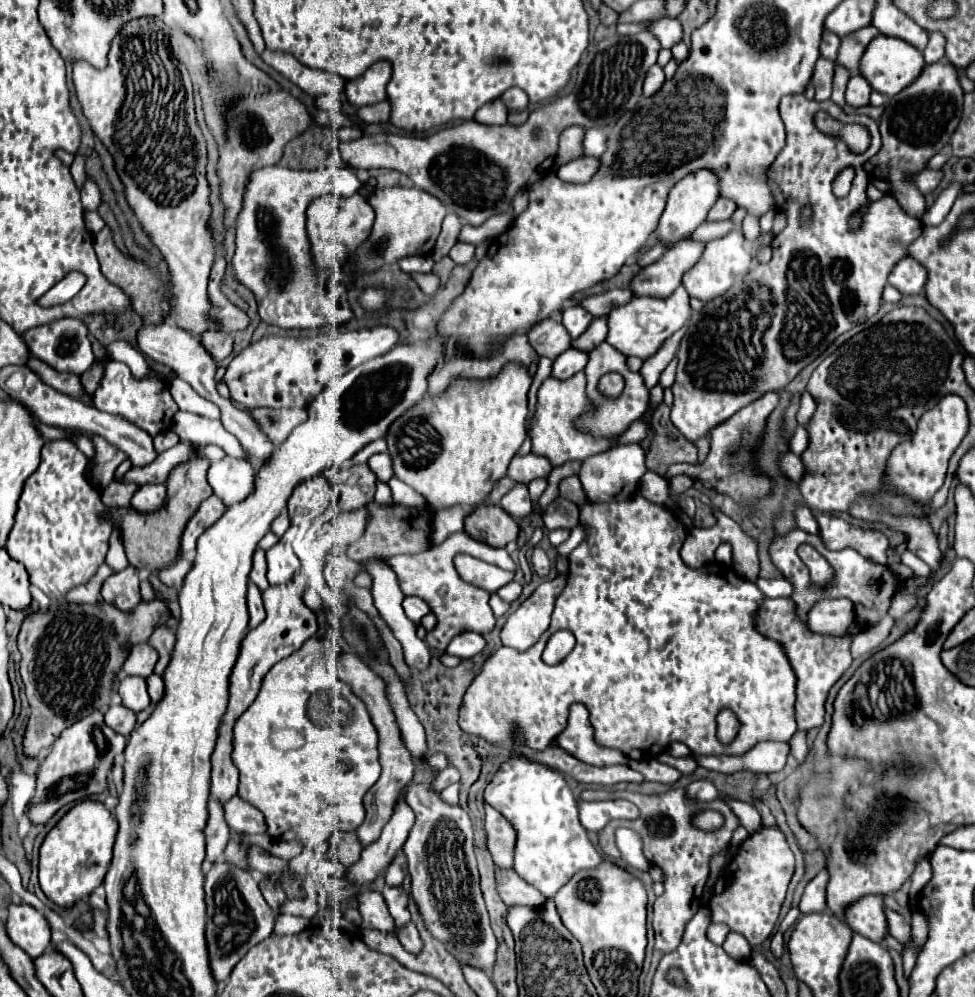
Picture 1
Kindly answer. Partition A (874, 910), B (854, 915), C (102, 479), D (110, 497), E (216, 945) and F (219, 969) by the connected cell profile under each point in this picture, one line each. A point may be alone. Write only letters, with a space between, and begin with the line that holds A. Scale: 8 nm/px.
A B
C
D
E F

